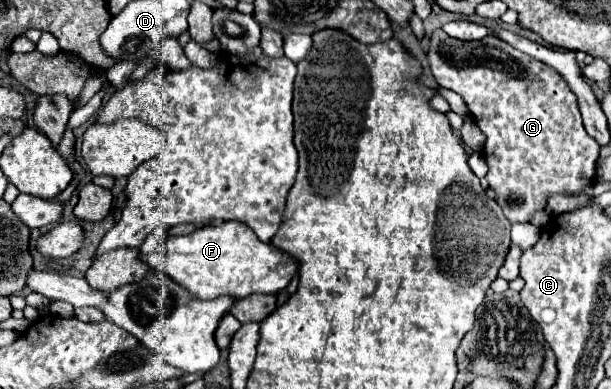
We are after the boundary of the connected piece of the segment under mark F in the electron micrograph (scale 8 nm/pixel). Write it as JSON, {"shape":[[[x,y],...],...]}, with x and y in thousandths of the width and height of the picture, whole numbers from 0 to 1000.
{"shape":[[[360,571],[304,607],[275,607],[262,648],[229,653],[229,668],[249,699],[268,699],[288,730],[298,730],[314,766],[327,771],[357,761],[393,771],[412,756],[452,756],[471,735],[488,689],[484,668],[426,622],[416,591],[396,571]]]}

